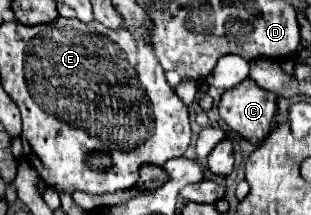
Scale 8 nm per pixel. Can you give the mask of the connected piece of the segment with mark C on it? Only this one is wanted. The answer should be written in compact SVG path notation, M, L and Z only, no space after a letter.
M246 79L246 83L240 83L240 87L222 93L218 111L230 131L248 143L258 145L274 125L276 95L256 87L252 79Z

